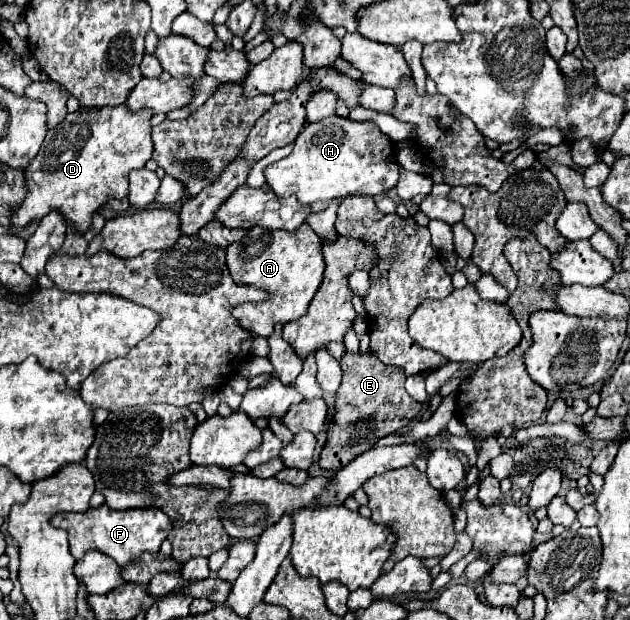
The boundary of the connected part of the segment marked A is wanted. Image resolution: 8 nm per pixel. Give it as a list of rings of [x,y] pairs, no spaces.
[[[306,223],[296,231],[254,227],[240,243],[236,241],[226,247],[226,265],[236,285],[252,285],[270,295],[268,303],[240,303],[232,309],[232,317],[246,331],[256,337],[268,337],[272,333],[272,325],[284,325],[306,313],[324,275],[322,241]]]

